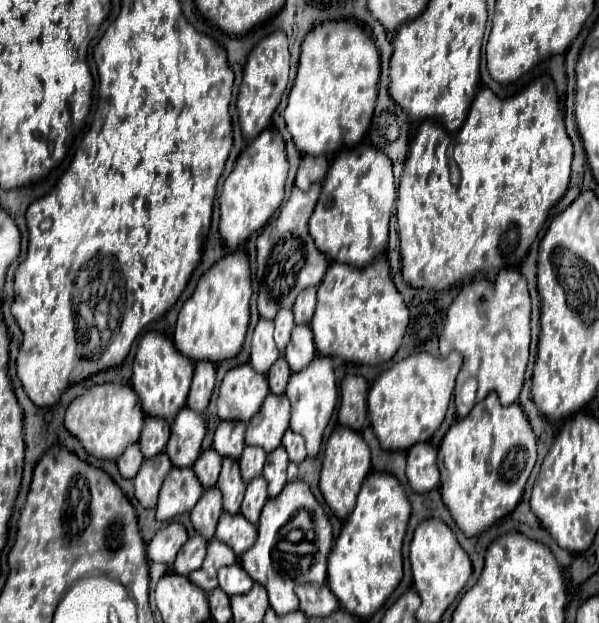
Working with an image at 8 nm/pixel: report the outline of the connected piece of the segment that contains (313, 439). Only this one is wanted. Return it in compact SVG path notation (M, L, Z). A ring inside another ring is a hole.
M317 356L303 372L291 374L285 396L291 400L291 406L293 406L289 428L305 438L309 458L317 458L321 452L325 428L327 428L327 424L333 416L333 410L337 406L337 400L339 400L339 388L337 388L337 380L335 380L333 360L329 356Z

